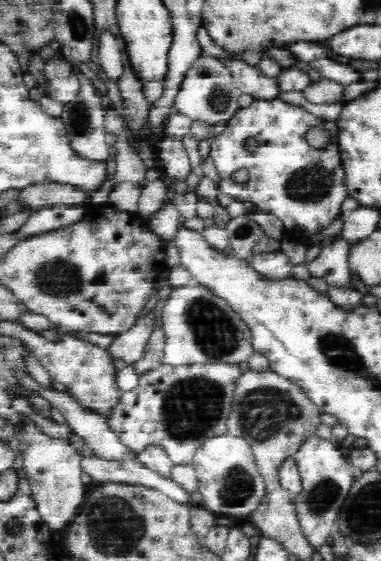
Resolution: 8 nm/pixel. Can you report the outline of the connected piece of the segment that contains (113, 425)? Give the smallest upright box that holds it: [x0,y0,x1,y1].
[109,363,241,465]

